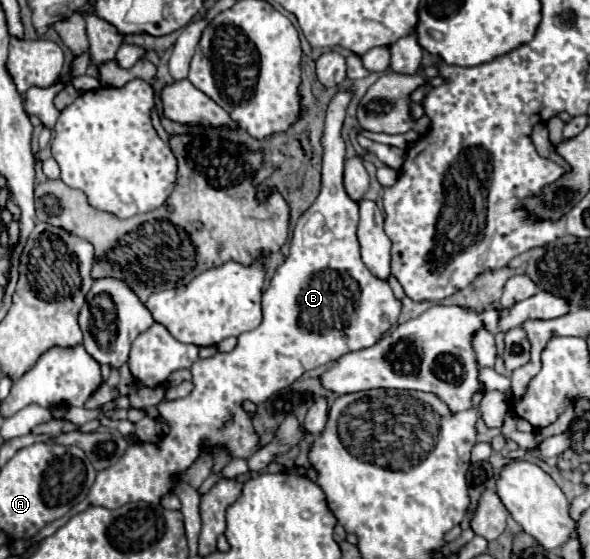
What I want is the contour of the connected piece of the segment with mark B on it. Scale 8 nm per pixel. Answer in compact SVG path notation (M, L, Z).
M340 89L338 93L334 93L332 95L332 99L330 99L330 103L328 103L328 111L326 111L326 119L324 119L324 129L322 129L322 149L324 149L324 167L322 167L322 191L320 191L320 195L318 195L318 199L314 201L314 205L300 217L300 221L298 221L298 225L296 225L296 229L294 229L294 235L292 235L292 241L290 241L290 255L286 257L286 261L276 269L276 273L274 273L274 277L272 277L272 283L270 283L270 287L264 291L264 295L262 295L262 315L264 315L264 319L262 319L262 323L256 327L256 329L252 329L252 331L248 331L248 333L242 333L240 337L238 337L238 345L236 345L236 349L234 351L230 351L230 353L216 353L214 357L210 357L210 359L198 359L194 365L192 365L192 381L194 381L194 391L188 395L188 397L182 397L182 399L174 399L174 401L160 401L158 405L156 405L156 409L158 409L158 413L160 413L160 417L162 419L166 419L168 421L168 425L170 425L170 433L168 435L164 435L164 437L160 437L160 443L158 445L152 445L152 443L134 443L134 445L130 445L128 447L128 451L120 457L120 461L116 463L116 465L112 465L112 467L108 467L108 469L104 469L104 471L100 471L98 473L98 477L96 477L96 481L94 481L94 485L92 485L92 489L90 489L90 493L88 493L88 497L80 503L80 505L74 505L64 517L60 517L60 519L56 519L56 521L52 521L50 525L46 525L38 535L34 535L34 543L38 543L38 541L42 541L44 537L48 537L48 535L52 535L56 529L60 529L70 517L74 517L76 513L80 513L80 511L84 511L84 509L88 509L88 507L92 507L92 505L100 505L100 507L106 507L106 509L118 509L120 505L126 505L126 503L130 503L130 501L146 501L146 503L158 503L172 487L174 487L174 481L180 477L180 473L182 471L186 471L194 461L196 461L196 457L200 455L200 445L206 445L206 447L214 447L214 445L226 445L236 457L244 457L244 459L248 459L256 449L258 449L258 435L256 435L256 431L254 431L254 427L252 427L252 421L248 419L248 415L246 415L246 411L242 409L242 401L244 399L250 399L252 403L256 403L256 405L260 405L260 403L264 403L264 401L268 401L272 395L276 395L280 389L286 389L288 385L292 385L304 371L310 371L310 369L314 369L314 367L320 367L320 365L326 365L326 363L330 363L330 361L336 361L338 357L342 357L344 353L350 353L350 351L358 351L358 349L364 349L364 347L370 347L370 345L374 345L392 325L396 325L396 321L398 321L398 315L400 315L400 301L392 295L392 289L390 289L390 285L386 283L386 281L380 281L380 279L376 279L370 271L368 271L368 267L362 263L362 259L360 259L360 245L358 245L358 239L356 239L356 225L358 225L358 203L356 201L352 201L350 197L348 197L348 193L344 191L344 185L342 185L342 175L344 175L344 153L346 153L346 145L344 145L344 139L342 139L342 123L344 123L344 117L346 117L346 109L348 109L348 105L350 105L350 101L352 101L352 91L346 91L346 89Z

